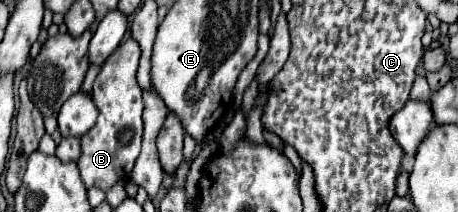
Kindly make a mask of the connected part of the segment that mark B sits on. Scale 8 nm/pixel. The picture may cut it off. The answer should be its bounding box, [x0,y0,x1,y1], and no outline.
[77,41,143,191]

